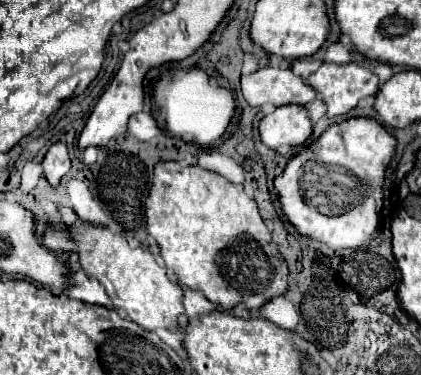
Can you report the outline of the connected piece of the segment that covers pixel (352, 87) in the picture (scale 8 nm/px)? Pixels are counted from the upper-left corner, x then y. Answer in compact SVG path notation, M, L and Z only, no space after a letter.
M325 62L305 82L315 92L321 94L329 118L345 116L357 106L361 98L373 96L379 90L379 80L371 72L371 68L359 66L357 62L349 64Z

